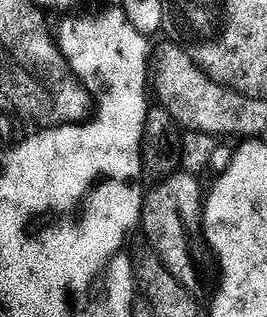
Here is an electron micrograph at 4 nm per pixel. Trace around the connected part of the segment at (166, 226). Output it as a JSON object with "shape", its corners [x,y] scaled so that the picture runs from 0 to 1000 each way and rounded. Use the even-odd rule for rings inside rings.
{"shape":[[[652,546],[629,552],[607,571],[577,580],[581,593],[558,599],[536,618],[536,685],[528,694],[528,732],[551,751],[551,767],[584,792],[592,826],[644,864],[670,890],[689,915],[715,934],[742,934],[745,924],[745,868],[730,858],[730,830],[715,820],[715,779],[700,770],[700,716],[685,707],[685,666],[700,666],[712,653],[742,656],[753,640],[753,615],[745,628],[745,565],[727,549]]]}

